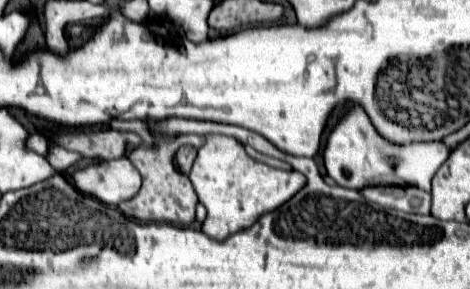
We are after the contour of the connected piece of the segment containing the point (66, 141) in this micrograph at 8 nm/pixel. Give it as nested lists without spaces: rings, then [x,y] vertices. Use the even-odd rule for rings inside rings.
[[[82,129],[62,131],[52,139],[60,147],[68,151],[78,151],[90,159],[116,159],[126,153],[128,145],[138,147],[142,143],[136,133],[122,133],[116,129],[100,129],[96,133],[86,133]]]

